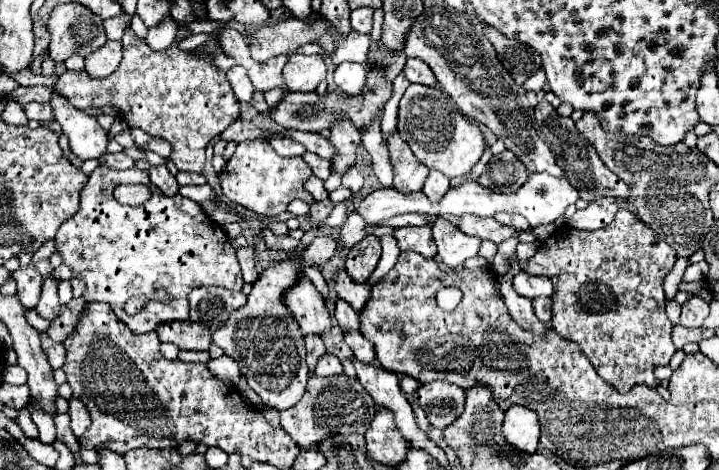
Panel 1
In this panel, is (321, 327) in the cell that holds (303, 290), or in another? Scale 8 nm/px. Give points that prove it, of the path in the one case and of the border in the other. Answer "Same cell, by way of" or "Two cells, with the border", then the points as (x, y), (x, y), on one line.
Same cell, by way of (320, 327)

